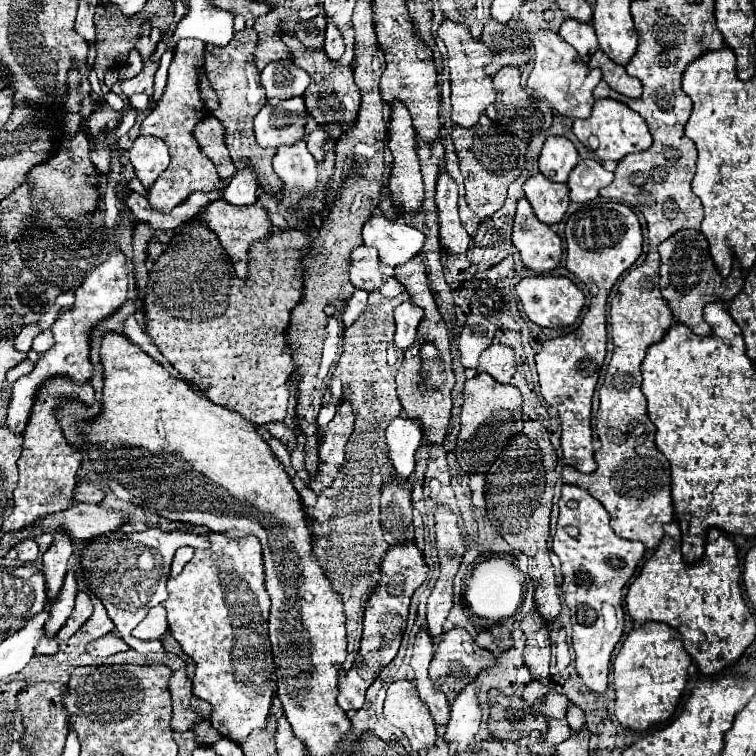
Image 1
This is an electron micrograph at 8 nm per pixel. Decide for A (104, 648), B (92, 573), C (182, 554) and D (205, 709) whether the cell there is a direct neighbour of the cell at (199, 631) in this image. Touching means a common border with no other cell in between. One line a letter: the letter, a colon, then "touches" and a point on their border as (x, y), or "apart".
A: apart
B: touches (206, 546)
C: touches (184, 564)
D: touches (207, 702)

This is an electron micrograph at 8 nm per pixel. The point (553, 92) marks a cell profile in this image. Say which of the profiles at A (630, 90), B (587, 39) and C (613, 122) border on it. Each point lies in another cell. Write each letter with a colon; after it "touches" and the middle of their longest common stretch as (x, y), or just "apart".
A: touches (598, 69)
B: touches (572, 47)
C: touches (589, 115)

